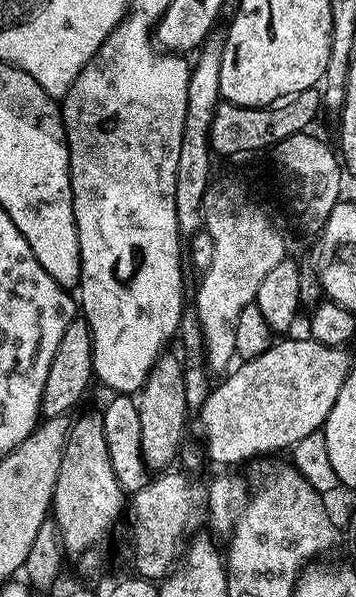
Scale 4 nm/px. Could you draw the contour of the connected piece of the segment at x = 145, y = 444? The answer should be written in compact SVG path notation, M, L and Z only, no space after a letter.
M170 352L162 353L151 368L144 386L137 391L135 401L139 412L139 444L145 461L145 469L150 472L165 472L173 461L178 461L182 453L181 441L185 438L185 421L191 417L187 404L185 387L185 366Z

